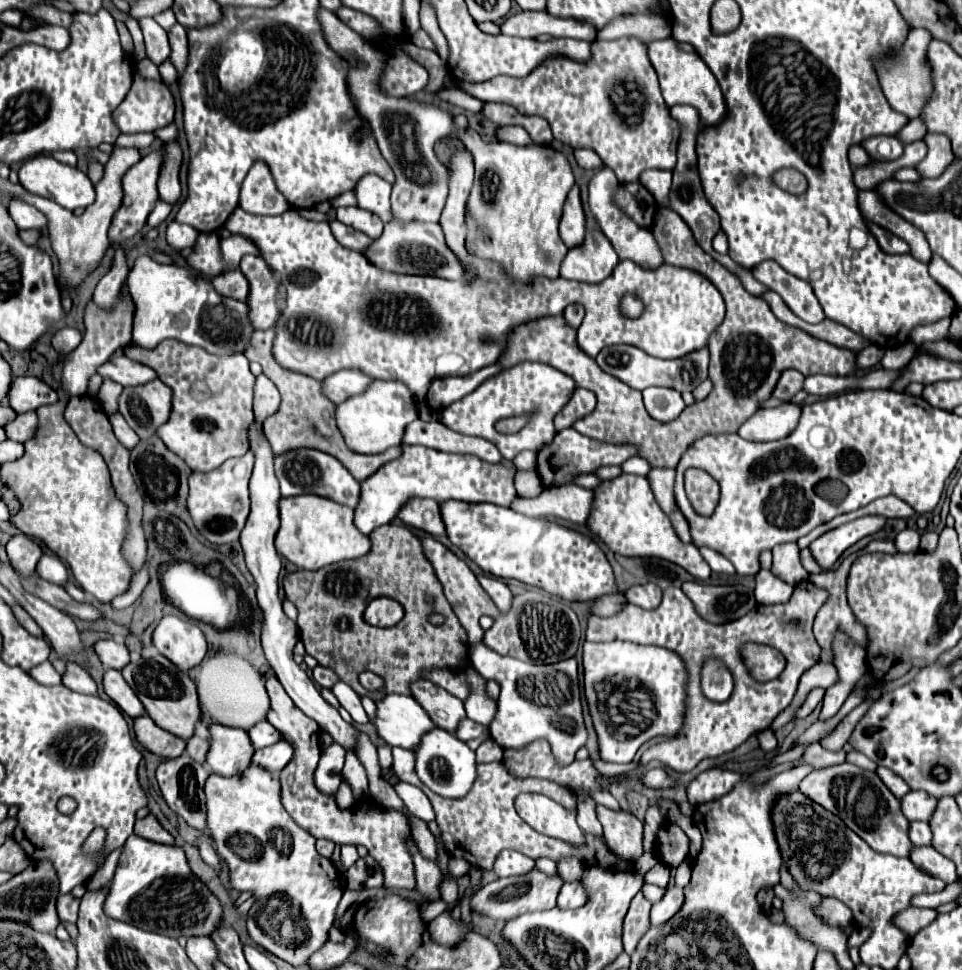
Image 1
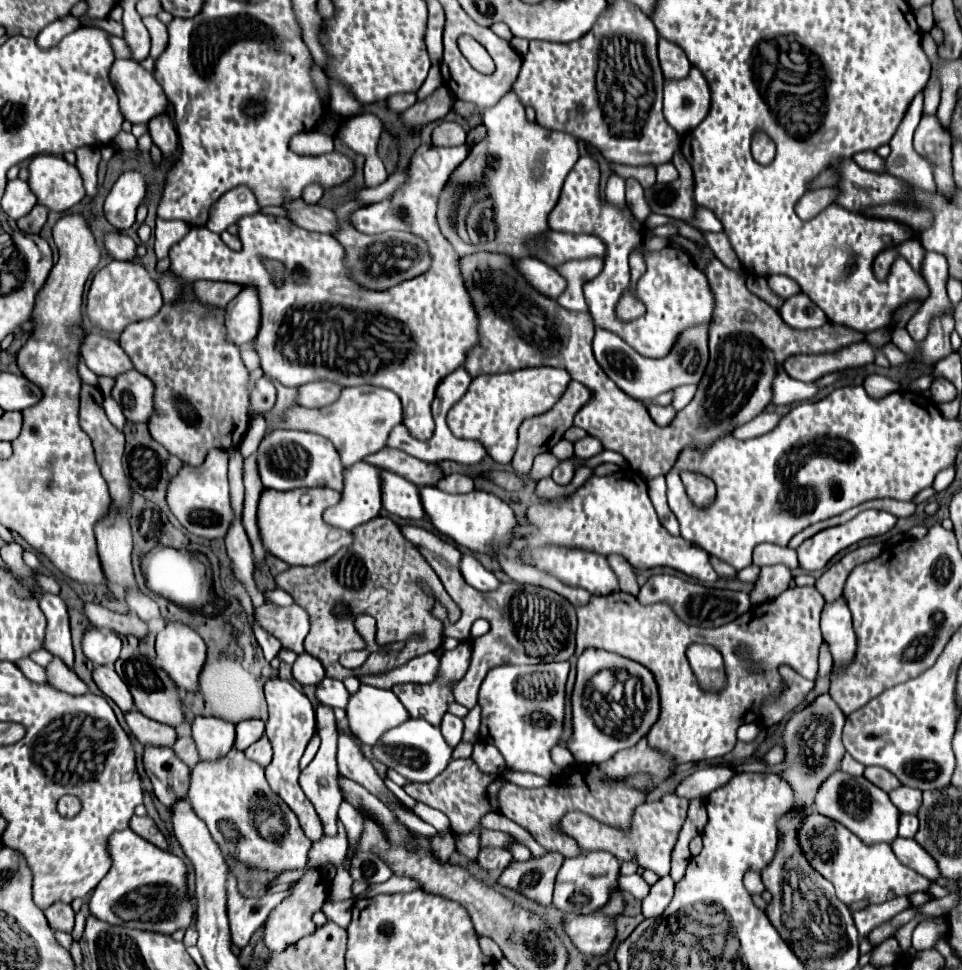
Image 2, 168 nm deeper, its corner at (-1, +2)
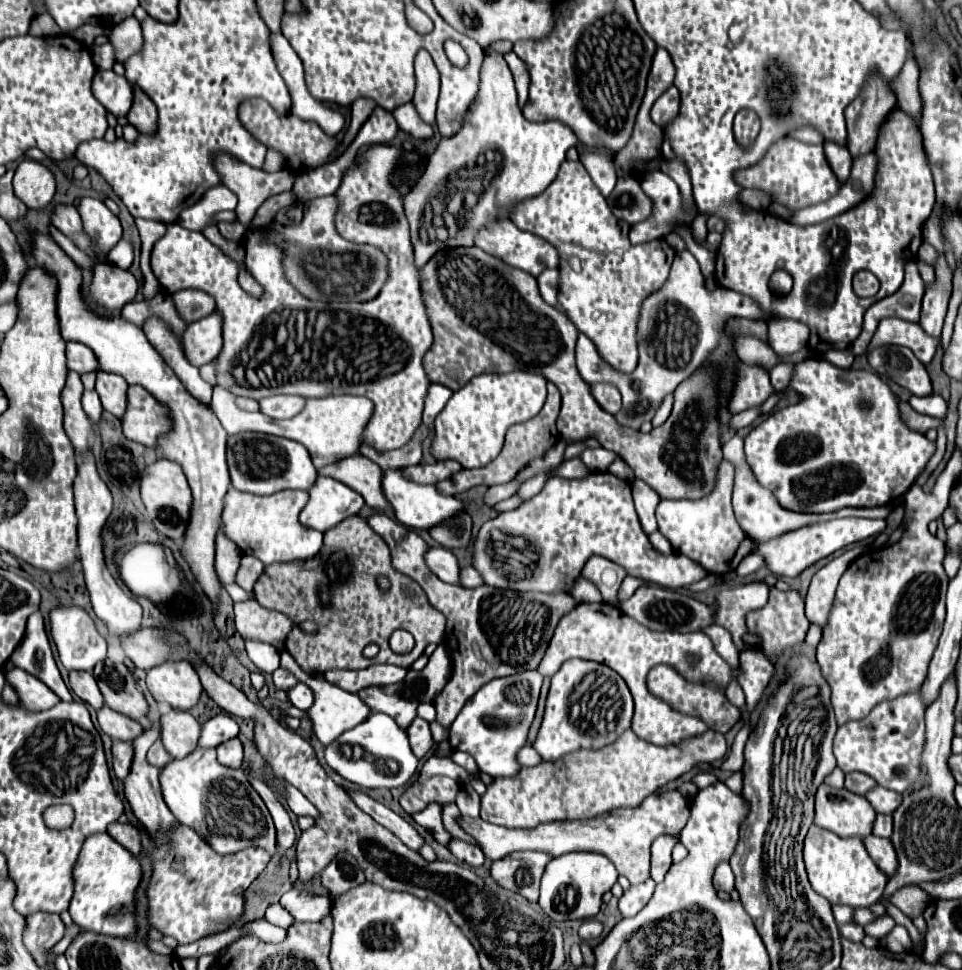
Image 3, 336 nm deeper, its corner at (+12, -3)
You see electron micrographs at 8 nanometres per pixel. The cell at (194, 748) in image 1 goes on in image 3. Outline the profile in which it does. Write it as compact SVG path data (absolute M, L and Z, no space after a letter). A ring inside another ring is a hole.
M155 741L155 745L151 745L151 749L149 749L149 753L147 753L147 761L149 761L151 765L163 769L169 761L173 761L173 757L165 751L165 747L163 747L161 741Z

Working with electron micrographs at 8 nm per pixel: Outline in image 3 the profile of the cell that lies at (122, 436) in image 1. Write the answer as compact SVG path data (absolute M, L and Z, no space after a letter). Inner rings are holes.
M85 391L83 393L83 409L89 415L89 419L97 425L99 419L101 419L101 413L103 413L103 405L101 405L95 391Z

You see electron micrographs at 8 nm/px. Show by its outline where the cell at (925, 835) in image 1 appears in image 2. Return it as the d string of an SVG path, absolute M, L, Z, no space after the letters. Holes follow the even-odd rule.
M902 814L900 816L898 836L902 836L902 838L914 838L916 832L918 832L918 818L914 814Z

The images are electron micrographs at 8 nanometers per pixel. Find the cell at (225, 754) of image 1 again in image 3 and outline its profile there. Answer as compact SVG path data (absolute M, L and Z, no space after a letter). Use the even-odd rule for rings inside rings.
M177 711L161 717L161 739L165 749L175 757L183 759L199 747L201 723L189 711Z

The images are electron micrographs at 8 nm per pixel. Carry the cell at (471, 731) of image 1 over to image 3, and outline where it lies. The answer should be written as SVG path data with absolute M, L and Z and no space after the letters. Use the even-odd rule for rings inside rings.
M415 719L411 723L411 727L407 729L407 735L409 735L409 741L411 741L411 749L415 749L415 753L419 755L419 759L427 757L431 751L433 751L433 735L431 735L431 729L429 729L429 723L425 719Z

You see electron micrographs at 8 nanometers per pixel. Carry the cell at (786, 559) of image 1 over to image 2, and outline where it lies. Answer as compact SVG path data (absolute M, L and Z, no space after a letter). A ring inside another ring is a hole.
M782 564L764 566L764 568L760 570L758 580L754 582L752 592L750 592L752 606L762 604L762 602L766 602L766 600L774 600L776 596L780 596L780 592L784 592L784 590L788 588L790 580L792 580L790 568L786 568L786 566L782 566Z

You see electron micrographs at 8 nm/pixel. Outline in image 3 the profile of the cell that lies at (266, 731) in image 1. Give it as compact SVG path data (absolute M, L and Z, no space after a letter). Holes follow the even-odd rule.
M215 715L207 723L203 723L203 737L201 737L201 747L211 749L219 747L221 743L239 737L239 725L233 717L229 715Z

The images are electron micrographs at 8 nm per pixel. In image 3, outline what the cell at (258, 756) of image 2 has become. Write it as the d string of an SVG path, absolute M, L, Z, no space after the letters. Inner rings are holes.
M239 739L235 741L227 741L223 745L219 745L217 749L217 759L221 765L225 767L233 767L233 769L241 769L243 761L245 761L245 753L243 753L243 743Z

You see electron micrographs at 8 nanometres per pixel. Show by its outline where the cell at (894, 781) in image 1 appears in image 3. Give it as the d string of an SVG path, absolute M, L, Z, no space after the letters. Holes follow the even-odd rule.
M847 773L845 775L845 787L851 791L851 793L857 793L857 795L865 795L869 789L873 789L877 785L875 779L867 777L865 773Z

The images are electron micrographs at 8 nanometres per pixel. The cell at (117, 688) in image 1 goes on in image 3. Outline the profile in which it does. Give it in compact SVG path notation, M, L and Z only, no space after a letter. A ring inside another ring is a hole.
M71 671L71 673L69 673L69 685L71 685L73 693L75 693L81 701L89 703L91 707L101 709L101 707L105 705L103 693L99 691L99 685L97 685L93 673L87 673L87 671Z

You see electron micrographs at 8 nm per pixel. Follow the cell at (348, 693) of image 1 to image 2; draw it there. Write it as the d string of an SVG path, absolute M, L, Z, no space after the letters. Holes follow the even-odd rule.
M324 678L316 686L316 700L320 704L328 704L332 708L346 708L346 704L348 704L348 690L344 688L344 684L340 680Z

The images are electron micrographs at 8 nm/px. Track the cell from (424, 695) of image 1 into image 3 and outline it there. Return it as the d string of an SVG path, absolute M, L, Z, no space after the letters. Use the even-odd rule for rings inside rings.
M439 645L433 651L433 655L429 657L429 663L425 665L425 669L421 669L421 671L411 669L407 673L407 677L401 683L395 683L395 685L367 687L367 689L359 691L359 697L363 697L363 701L367 701L367 705L371 705L371 711L385 713L385 715L393 717L399 727L407 729L411 725L411 721L417 717L417 707L421 703L433 703L435 697L441 693L441 689L447 685L449 675L451 675L451 659L449 659L447 649L443 645Z

